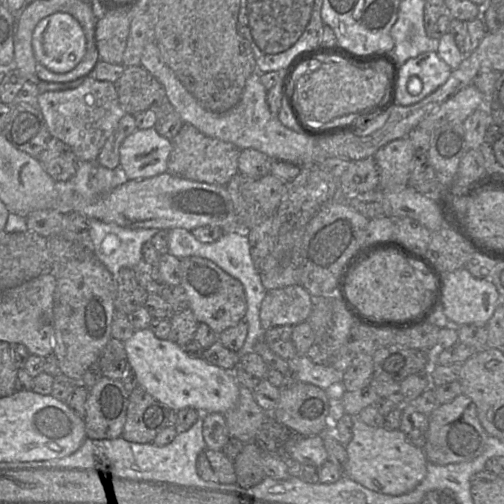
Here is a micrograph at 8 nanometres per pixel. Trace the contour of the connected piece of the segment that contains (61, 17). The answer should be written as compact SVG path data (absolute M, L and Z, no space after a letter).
M56 12L38 22L32 34L38 63L55 73L66 73L85 58L86 37L69 13Z

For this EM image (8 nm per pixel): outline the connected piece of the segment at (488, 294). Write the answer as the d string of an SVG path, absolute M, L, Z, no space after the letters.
M465 267L444 273L441 304L450 325L486 325L500 302L501 296L490 279L477 278Z

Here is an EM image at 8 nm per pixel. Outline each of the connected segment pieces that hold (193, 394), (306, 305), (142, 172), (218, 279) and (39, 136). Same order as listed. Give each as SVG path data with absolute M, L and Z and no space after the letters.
M149 328L136 330L124 346L138 387L171 410L192 408L199 413L224 414L236 405L240 385L233 371L213 365L202 357L188 356L183 347L169 339L157 338Z
M300 284L266 291L260 307L264 330L275 326L295 326L307 321L314 298Z
M155 128L136 129L120 146L120 171L125 179L145 179L167 172L172 141L161 136Z
M198 256L182 258L180 275L180 286L185 290L189 308L199 323L205 323L218 335L244 320L247 303L243 285L214 262Z
M14 103L9 120L1 132L16 149L37 158L51 135L38 105Z

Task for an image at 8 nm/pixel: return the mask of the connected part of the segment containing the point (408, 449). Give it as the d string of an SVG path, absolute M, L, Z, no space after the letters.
M357 417L354 418L352 438L345 446L347 463L344 475L377 493L398 496L414 490L425 478L428 461L423 448L412 444L405 434L397 430L389 430L383 426L370 426Z

